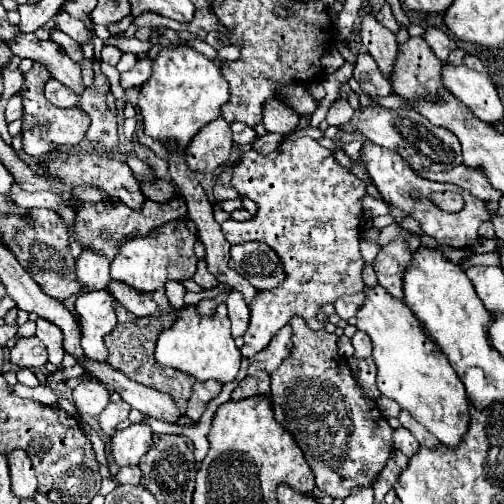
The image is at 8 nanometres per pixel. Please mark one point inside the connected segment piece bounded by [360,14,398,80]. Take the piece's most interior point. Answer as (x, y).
(381, 43)

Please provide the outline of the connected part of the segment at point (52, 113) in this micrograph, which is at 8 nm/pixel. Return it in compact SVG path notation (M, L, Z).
M36 62L32 66L32 70L24 74L24 78L26 78L26 82L20 90L24 94L24 126L26 126L26 128L22 126L24 152L34 154L34 156L42 156L42 154L58 150L60 146L76 148L80 144L80 140L84 138L88 126L90 126L88 114L78 110L78 108L56 108L46 100L44 84L50 78L50 72L42 64Z

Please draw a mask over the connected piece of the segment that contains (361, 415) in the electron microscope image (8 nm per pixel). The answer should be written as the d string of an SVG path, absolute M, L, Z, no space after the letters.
M292 316L288 324L292 328L290 356L278 366L274 374L270 374L274 418L294 436L296 444L304 452L304 458L314 472L318 490L330 498L344 500L354 488L372 488L376 476L382 472L394 450L394 440L392 440L394 428L382 416L378 404L368 396L364 396L362 386L354 380L346 360L338 354L336 334L330 334L326 330L316 332L308 328L300 316Z

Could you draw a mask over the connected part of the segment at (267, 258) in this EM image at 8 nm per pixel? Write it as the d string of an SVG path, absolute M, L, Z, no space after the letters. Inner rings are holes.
M242 242L232 246L230 250L232 266L238 274L242 274L254 288L270 290L282 284L284 268L278 254L262 242Z

